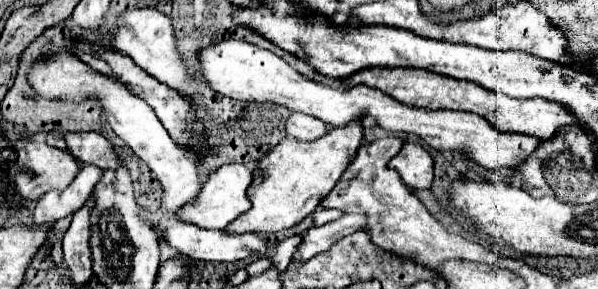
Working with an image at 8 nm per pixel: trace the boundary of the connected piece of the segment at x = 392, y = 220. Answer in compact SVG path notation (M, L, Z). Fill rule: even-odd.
M382 138L372 144L360 146L354 162L344 172L344 180L336 184L336 188L330 192L330 198L324 198L320 202L322 208L330 210L336 208L344 214L366 214L368 224L364 230L372 236L372 242L380 246L386 252L392 252L396 256L414 260L416 264L422 264L426 268L438 270L438 266L452 258L462 258L470 262L486 262L490 266L502 266L502 256L494 254L492 250L470 242L458 234L448 232L440 222L436 222L424 204L412 194L412 190L402 182L400 174L396 170L388 168L388 160L394 158L402 148L400 138Z

